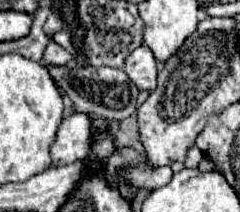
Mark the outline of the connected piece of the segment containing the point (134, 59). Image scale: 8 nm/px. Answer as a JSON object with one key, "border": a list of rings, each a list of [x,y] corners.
{"border":[[[147,46],[135,48],[131,56],[125,62],[125,72],[129,80],[139,88],[139,90],[155,90],[157,86],[157,60],[151,54]]]}

